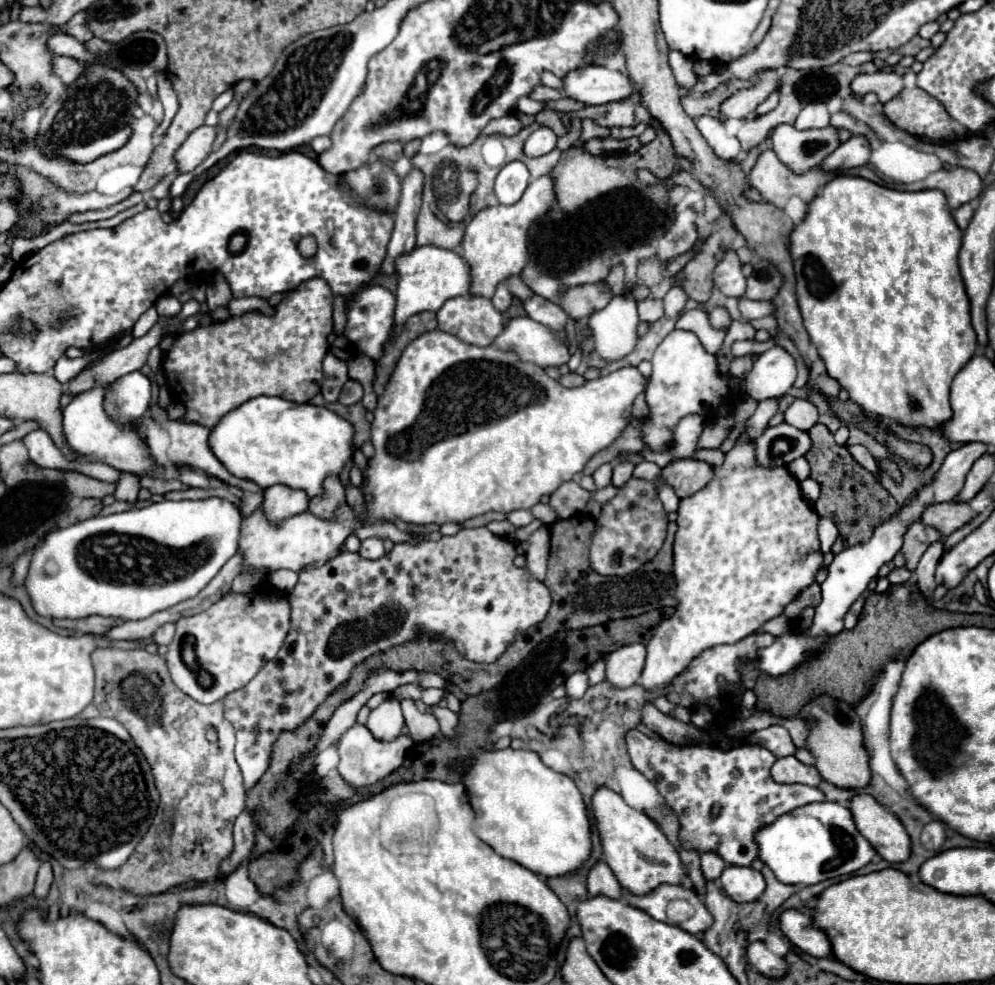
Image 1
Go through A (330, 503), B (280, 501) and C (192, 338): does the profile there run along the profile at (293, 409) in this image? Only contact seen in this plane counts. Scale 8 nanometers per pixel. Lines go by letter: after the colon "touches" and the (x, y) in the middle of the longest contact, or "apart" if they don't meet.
A: touches (322, 483)
B: touches (289, 487)
C: touches (255, 397)

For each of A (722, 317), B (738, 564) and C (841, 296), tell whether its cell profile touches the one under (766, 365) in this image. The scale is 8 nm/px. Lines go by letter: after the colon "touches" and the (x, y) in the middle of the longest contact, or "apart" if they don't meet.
A: apart
B: touches (768, 399)
C: apart

